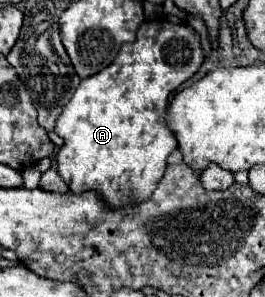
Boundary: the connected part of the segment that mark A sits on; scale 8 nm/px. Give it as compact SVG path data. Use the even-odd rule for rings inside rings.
M149 20L137 28L135 42L125 42L117 52L117 58L107 68L81 80L55 124L55 132L65 140L57 152L57 172L65 178L71 192L79 194L101 188L101 196L109 206L123 206L151 196L165 172L167 156L177 148L175 134L165 122L169 94L199 70L203 58L201 38L189 24Z

